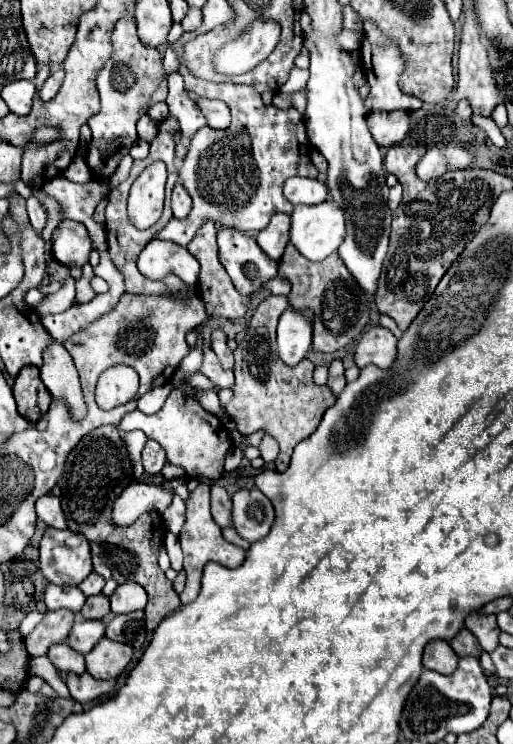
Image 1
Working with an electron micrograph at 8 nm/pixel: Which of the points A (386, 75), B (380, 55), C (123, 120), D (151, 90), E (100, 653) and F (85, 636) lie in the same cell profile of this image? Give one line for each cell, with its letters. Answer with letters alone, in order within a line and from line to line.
A B
C D
E
F

